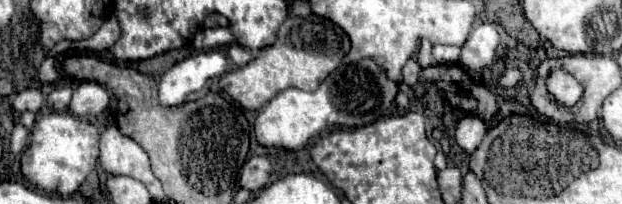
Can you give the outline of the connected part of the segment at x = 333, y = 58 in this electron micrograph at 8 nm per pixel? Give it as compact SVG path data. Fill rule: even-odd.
M287 17L277 31L277 41L257 53L253 61L245 67L225 73L219 79L219 87L239 101L247 111L261 109L269 99L287 87L297 87L303 91L315 91L319 83L333 73L341 59L347 55L351 43L347 33L325 17Z

